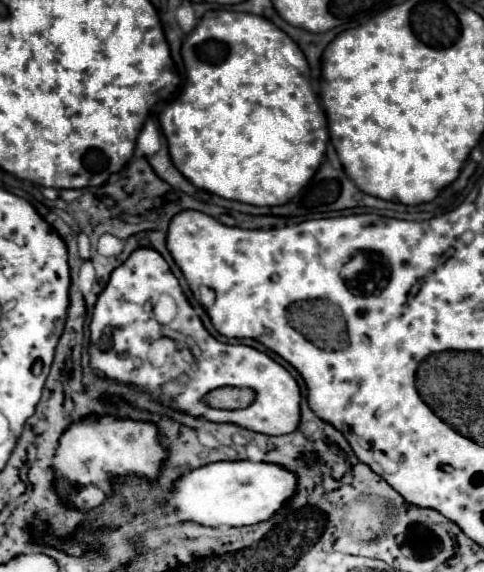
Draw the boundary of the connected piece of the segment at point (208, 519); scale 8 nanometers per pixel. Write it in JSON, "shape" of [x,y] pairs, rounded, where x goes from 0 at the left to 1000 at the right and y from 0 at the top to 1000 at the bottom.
{"shape":[[[452,806],[399,820],[382,834],[374,834],[362,848],[353,879],[362,883],[362,900],[378,911],[403,911],[432,921],[498,921],[560,907],[585,886],[585,876],[597,876],[610,865],[610,855],[610,827],[585,820],[581,813],[523,806]]]}

